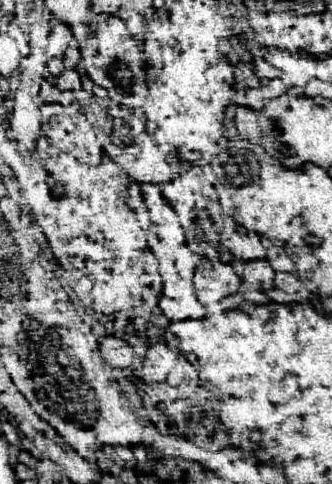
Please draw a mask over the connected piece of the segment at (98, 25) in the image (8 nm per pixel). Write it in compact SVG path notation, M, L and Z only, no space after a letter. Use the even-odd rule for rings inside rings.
M90 16L90 38L82 46L82 60L86 64L86 76L106 90L110 102L122 108L142 108L148 98L148 86L142 70L142 54L136 42L126 34L118 16Z

